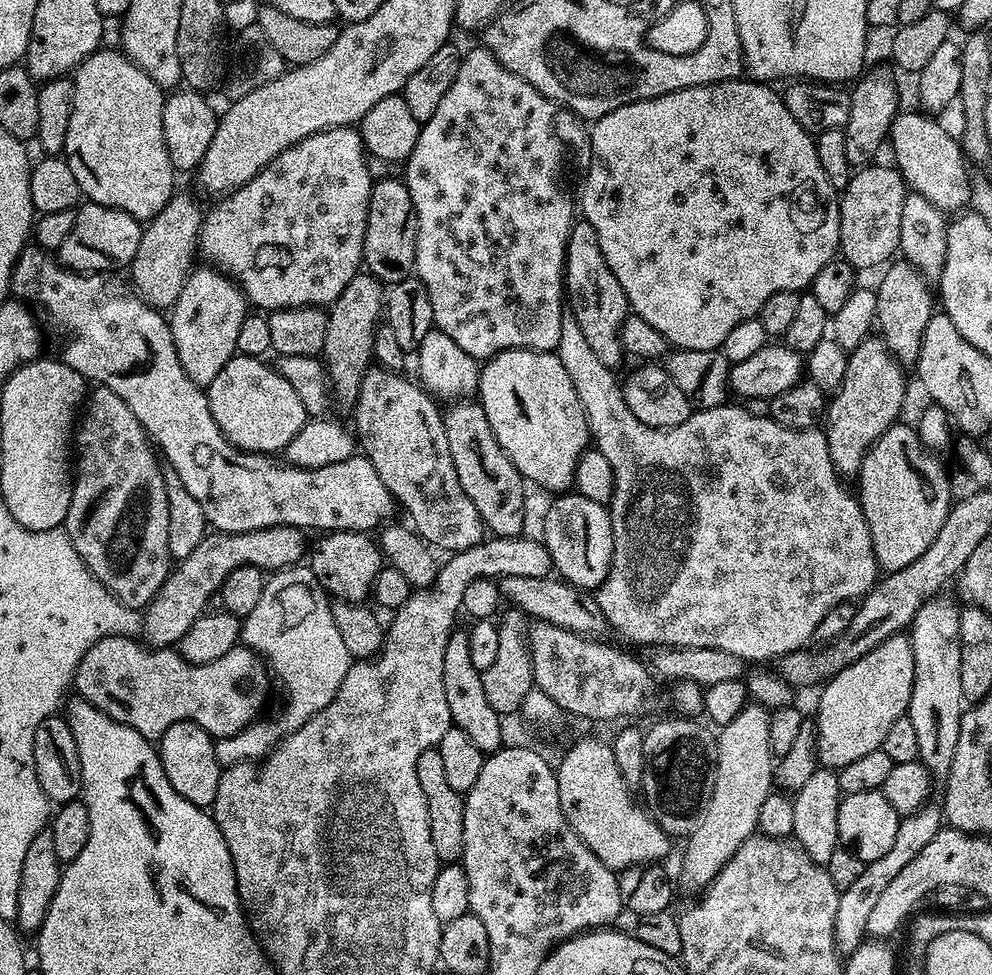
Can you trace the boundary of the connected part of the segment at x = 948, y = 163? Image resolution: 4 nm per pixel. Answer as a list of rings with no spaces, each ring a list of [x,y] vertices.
[[[901,111],[892,124],[890,146],[892,144],[895,167],[899,168],[901,178],[911,191],[922,194],[922,198],[930,198],[945,214],[959,213],[969,207],[973,185],[973,181],[968,180],[969,165],[960,141],[936,121],[939,119],[915,111]]]

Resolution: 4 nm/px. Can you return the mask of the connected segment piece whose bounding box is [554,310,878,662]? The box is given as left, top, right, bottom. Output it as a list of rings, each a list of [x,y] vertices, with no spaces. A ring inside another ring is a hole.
[[[566,310],[562,314],[562,335],[558,337],[558,346],[554,349],[557,358],[562,362],[562,366],[566,366],[566,374],[570,374],[570,382],[574,382],[574,390],[578,394],[578,402],[582,402],[582,410],[588,419],[588,434],[594,448],[601,451],[606,462],[610,462],[610,470],[614,470],[614,490],[610,501],[610,511],[612,514],[612,565],[606,574],[606,578],[595,589],[594,595],[598,606],[602,610],[602,614],[606,614],[608,619],[608,627],[614,633],[617,632],[624,640],[629,640],[632,644],[648,644],[647,646],[655,646],[657,648],[709,648],[710,650],[726,650],[726,654],[734,654],[738,658],[742,658],[745,662],[752,660],[772,660],[777,661],[781,656],[785,656],[790,652],[796,652],[805,647],[816,635],[816,627],[818,622],[822,622],[822,618],[826,618],[826,614],[831,608],[836,608],[839,604],[848,604],[849,602],[859,601],[869,590],[876,585],[878,579],[878,565],[876,563],[876,555],[874,554],[874,546],[870,538],[870,526],[866,526],[866,518],[860,509],[860,501],[848,488],[844,488],[845,481],[839,472],[836,471],[834,462],[830,462],[830,446],[826,442],[823,431],[819,427],[807,428],[806,430],[790,430],[786,426],[782,426],[778,422],[774,422],[771,416],[755,417],[748,413],[744,407],[732,405],[732,402],[725,402],[717,408],[702,408],[693,411],[690,418],[686,418],[686,422],[678,422],[678,426],[670,426],[669,428],[655,428],[654,426],[646,426],[646,422],[638,422],[638,418],[634,418],[634,414],[630,411],[630,406],[626,406],[626,398],[621,381],[616,380],[617,373],[606,366],[606,362],[602,362],[598,358],[598,354],[594,354],[592,349],[586,342],[582,329],[579,328],[578,322],[574,318],[571,310]]]

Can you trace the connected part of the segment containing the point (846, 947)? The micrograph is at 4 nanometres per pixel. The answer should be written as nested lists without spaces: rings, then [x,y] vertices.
[[[929,802],[914,814],[903,817],[898,826],[898,838],[894,838],[894,846],[882,854],[874,862],[865,864],[862,874],[850,886],[842,889],[840,901],[838,902],[838,914],[834,920],[834,934],[836,935],[836,949],[840,951],[841,957],[847,958],[854,950],[858,950],[860,944],[865,943],[870,932],[870,916],[874,911],[874,905],[878,903],[878,897],[886,886],[890,886],[890,881],[894,879],[902,866],[910,862],[910,858],[918,858],[922,846],[928,845],[930,838],[938,834],[942,827],[942,812],[935,803]]]

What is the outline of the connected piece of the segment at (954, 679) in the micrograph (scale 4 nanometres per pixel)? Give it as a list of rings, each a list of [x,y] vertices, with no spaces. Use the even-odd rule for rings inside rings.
[[[937,594],[930,597],[920,607],[918,614],[914,614],[910,625],[910,639],[914,650],[914,686],[910,690],[910,702],[906,713],[918,737],[918,759],[936,778],[947,776],[950,762],[954,762],[954,746],[958,746],[960,714],[966,704],[962,694],[962,642],[958,630],[960,608],[955,599],[952,601],[950,597],[944,595]]]

